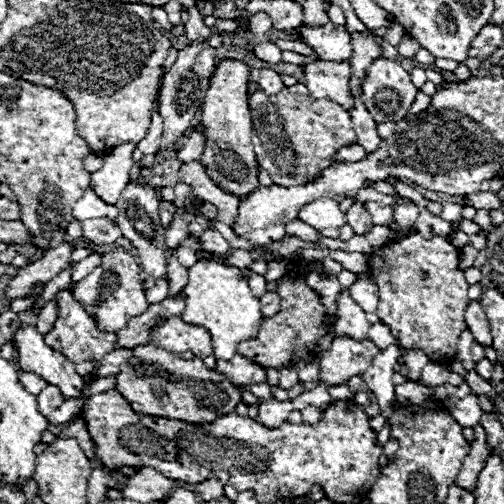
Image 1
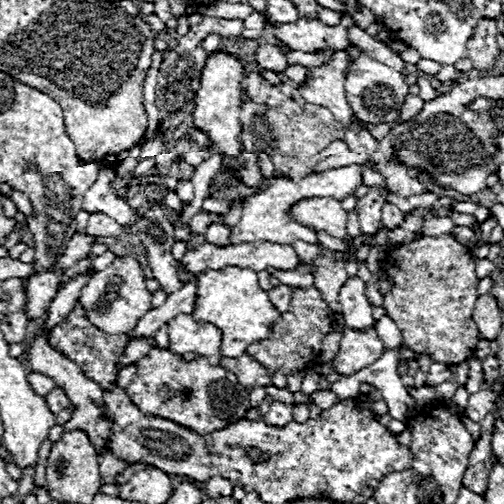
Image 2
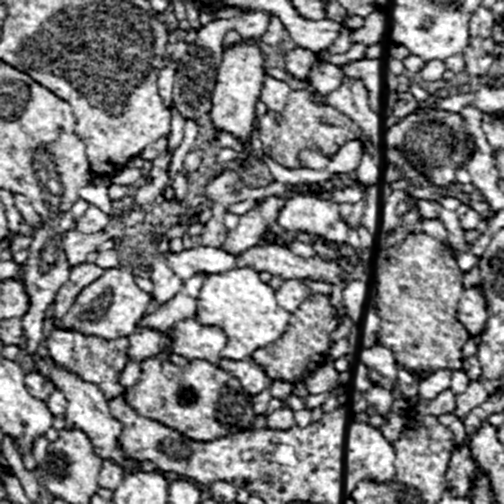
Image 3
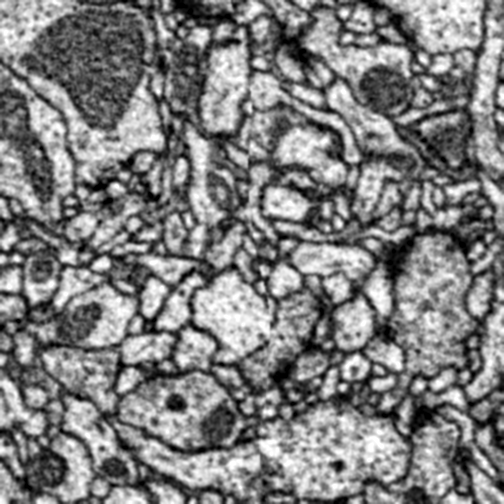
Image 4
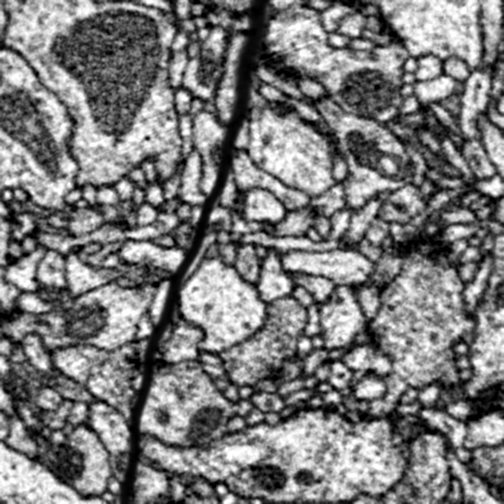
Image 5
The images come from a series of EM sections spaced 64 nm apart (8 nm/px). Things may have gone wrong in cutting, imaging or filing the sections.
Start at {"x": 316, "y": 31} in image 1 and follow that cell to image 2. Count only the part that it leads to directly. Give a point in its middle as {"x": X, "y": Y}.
{"x": 305, "y": 36}

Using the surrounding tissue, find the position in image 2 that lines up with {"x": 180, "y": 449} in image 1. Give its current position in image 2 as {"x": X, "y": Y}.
{"x": 188, "y": 448}

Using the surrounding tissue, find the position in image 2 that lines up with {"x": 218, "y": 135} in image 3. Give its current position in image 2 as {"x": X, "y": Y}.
{"x": 200, "y": 135}

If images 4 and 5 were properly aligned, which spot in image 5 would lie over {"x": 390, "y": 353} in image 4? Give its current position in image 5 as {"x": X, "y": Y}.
{"x": 379, "y": 358}

